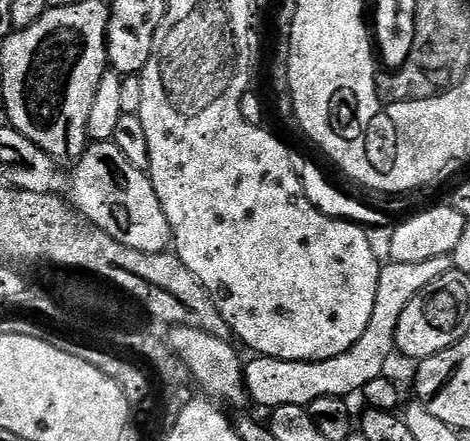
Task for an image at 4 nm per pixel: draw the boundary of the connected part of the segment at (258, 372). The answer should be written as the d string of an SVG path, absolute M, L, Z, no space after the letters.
M446 254L445 256L433 256L433 260L417 260L416 262L392 262L388 261L386 265L379 271L379 279L377 280L377 300L373 300L373 316L369 316L369 328L365 328L365 336L361 336L361 340L357 340L357 344L353 344L353 348L349 348L349 352L341 352L341 356L333 356L329 360L321 360L320 362L290 362L289 360L277 360L276 358L264 358L262 356L252 357L252 362L249 361L243 367L243 385L245 387L246 397L252 398L259 406L264 406L267 412L276 410L278 406L308 406L313 404L313 400L321 400L321 396L337 396L344 400L350 399L350 394L358 395L369 384L369 380L377 380L383 377L383 369L385 368L386 360L389 356L396 351L395 337L397 336L397 324L401 318L401 314L408 308L409 302L423 289L428 288L429 284L433 284L441 276L445 276L453 270L452 255Z

